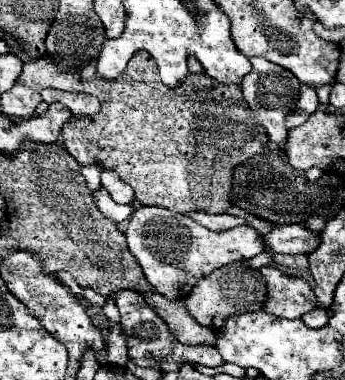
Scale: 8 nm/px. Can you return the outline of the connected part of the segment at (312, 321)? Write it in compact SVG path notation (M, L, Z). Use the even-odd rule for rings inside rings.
M316 308L316 310L310 310L308 314L302 316L302 322L310 328L322 328L326 322L328 322L328 312L324 308Z

